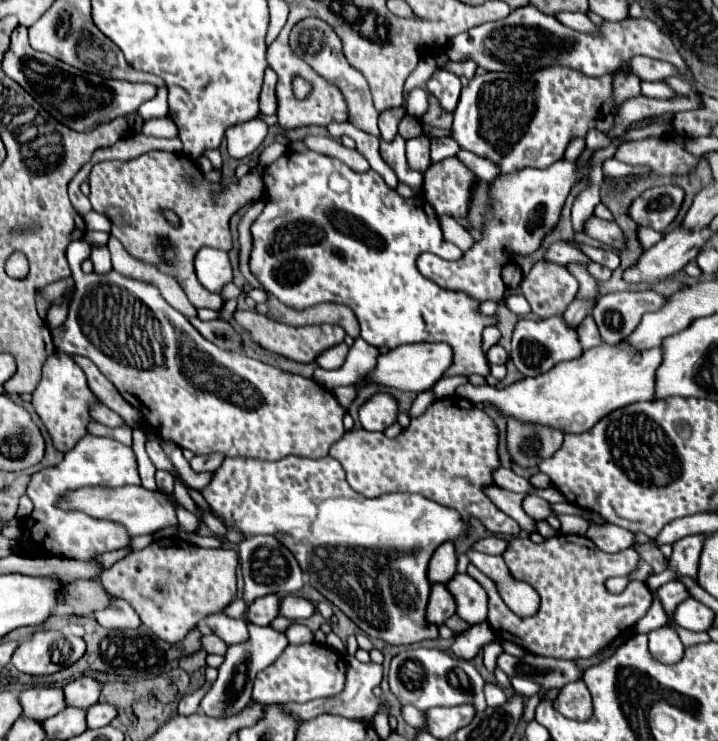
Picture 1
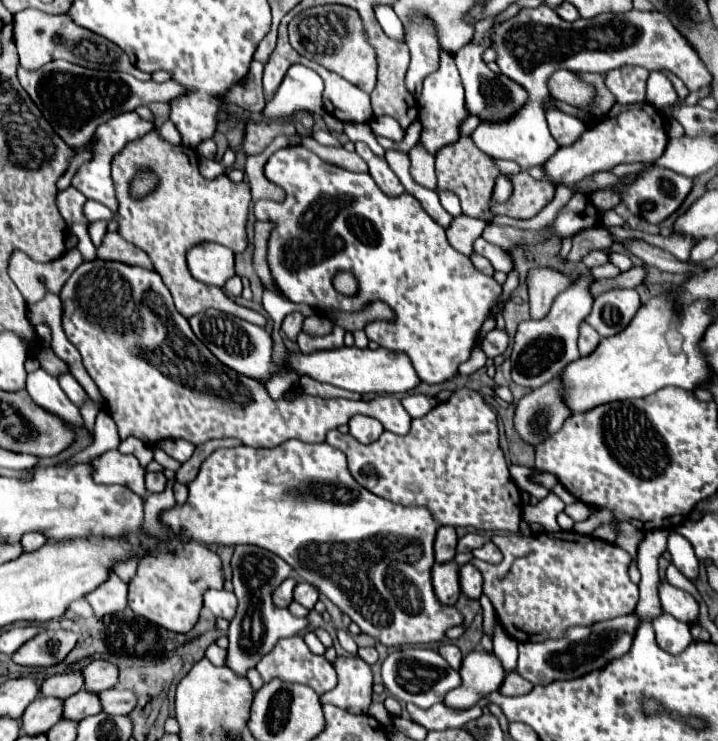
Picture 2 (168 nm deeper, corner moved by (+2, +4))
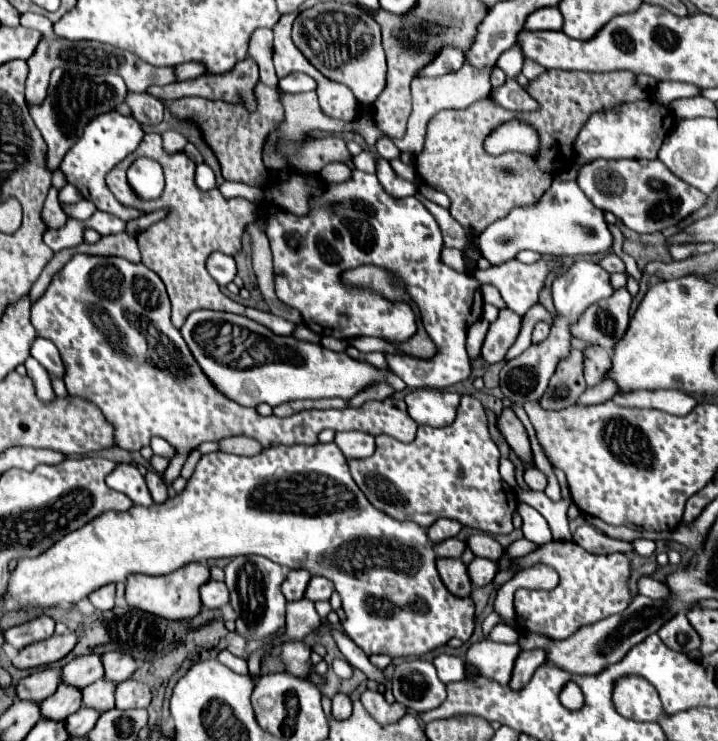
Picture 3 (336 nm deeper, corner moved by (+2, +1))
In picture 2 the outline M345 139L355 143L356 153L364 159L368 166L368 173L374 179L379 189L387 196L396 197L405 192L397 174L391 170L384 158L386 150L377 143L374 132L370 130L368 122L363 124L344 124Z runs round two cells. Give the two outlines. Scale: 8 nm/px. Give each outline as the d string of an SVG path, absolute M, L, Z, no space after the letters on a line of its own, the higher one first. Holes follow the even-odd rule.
M368 122L363 124L347 123L344 124L344 129L343 137L345 137L345 139L352 141L352 143L362 141L370 147L371 151L373 151L375 155L384 158L386 150L377 143L378 141L375 138L376 136L374 132L370 130Z
M362 141L355 142L355 148L356 153L367 163L369 175L383 193L387 196L396 197L405 192L399 177L391 170L385 158L375 155L370 147Z

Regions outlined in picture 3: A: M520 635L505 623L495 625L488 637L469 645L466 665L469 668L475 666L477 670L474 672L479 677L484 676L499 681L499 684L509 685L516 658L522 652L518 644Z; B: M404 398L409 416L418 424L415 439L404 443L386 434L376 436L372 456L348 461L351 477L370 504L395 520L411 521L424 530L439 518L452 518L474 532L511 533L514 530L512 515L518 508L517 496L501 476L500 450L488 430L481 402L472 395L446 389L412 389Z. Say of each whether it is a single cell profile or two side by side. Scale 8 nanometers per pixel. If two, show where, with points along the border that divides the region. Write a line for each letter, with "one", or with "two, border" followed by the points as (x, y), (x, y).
A: two, border (487, 637), (495, 641), (517, 642)
B: two, border (462, 395), (452, 422), (439, 427), (425, 424), (418, 425)

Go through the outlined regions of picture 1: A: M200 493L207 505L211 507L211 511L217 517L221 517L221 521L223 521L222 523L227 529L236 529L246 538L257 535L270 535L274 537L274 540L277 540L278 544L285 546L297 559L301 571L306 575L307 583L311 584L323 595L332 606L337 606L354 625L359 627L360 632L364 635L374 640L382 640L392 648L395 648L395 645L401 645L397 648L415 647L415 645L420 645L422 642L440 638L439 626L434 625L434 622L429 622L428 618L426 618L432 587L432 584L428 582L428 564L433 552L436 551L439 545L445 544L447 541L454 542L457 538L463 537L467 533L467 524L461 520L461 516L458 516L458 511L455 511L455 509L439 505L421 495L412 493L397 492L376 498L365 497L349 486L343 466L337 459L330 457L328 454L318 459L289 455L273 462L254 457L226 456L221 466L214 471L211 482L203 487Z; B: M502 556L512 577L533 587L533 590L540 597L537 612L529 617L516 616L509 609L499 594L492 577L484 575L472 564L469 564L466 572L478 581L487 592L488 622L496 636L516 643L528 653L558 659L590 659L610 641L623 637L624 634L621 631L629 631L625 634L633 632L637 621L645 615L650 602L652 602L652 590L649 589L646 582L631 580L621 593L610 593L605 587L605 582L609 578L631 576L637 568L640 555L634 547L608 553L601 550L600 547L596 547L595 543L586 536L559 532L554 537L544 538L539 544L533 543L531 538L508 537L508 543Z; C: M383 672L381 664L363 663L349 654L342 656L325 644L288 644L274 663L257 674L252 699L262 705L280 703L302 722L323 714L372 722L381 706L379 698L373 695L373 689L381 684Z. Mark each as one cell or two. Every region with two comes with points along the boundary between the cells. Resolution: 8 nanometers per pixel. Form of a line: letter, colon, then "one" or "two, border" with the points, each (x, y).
A: one
B: one
C: two, border (343, 655), (344, 684), (339, 692), (301, 703), (287, 702), (283, 705)

